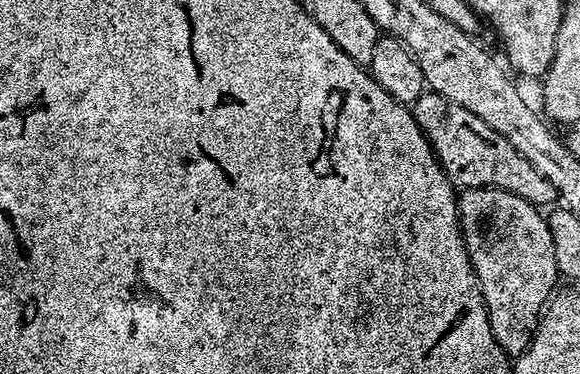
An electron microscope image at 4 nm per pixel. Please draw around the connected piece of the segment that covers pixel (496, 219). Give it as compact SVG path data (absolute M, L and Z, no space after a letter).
M491 186L463 189L457 199L457 221L462 231L462 242L470 257L478 289L482 291L482 302L486 305L492 336L508 356L523 354L532 340L534 329L538 327L538 319L542 317L546 303L550 301L550 295L556 289L554 281L560 278L556 268L556 248L552 248L550 223L543 211L528 200Z

